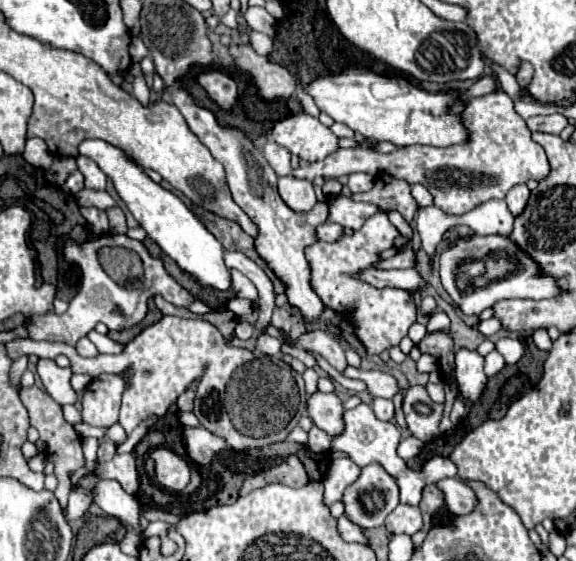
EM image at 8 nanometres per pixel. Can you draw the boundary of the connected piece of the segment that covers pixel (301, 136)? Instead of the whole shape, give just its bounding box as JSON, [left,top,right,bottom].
[270,112,338,162]

